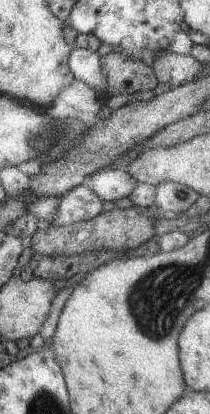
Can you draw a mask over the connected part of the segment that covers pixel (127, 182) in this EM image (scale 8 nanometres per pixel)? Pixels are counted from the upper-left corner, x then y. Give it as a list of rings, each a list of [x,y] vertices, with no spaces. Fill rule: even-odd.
[[[101,168],[91,174],[92,191],[102,201],[116,201],[129,197],[133,187],[138,183],[126,170],[120,168]]]

